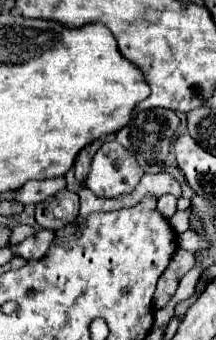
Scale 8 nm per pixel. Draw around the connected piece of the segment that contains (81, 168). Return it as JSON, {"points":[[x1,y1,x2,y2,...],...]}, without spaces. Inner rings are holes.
{"points":[[101,140,89,144,87,150,81,150,81,154,79,154,77,162,75,162,75,180,77,182,83,184,83,178,87,178,87,170,91,166,91,158,95,156,95,150,99,150,99,146,101,146]]}

